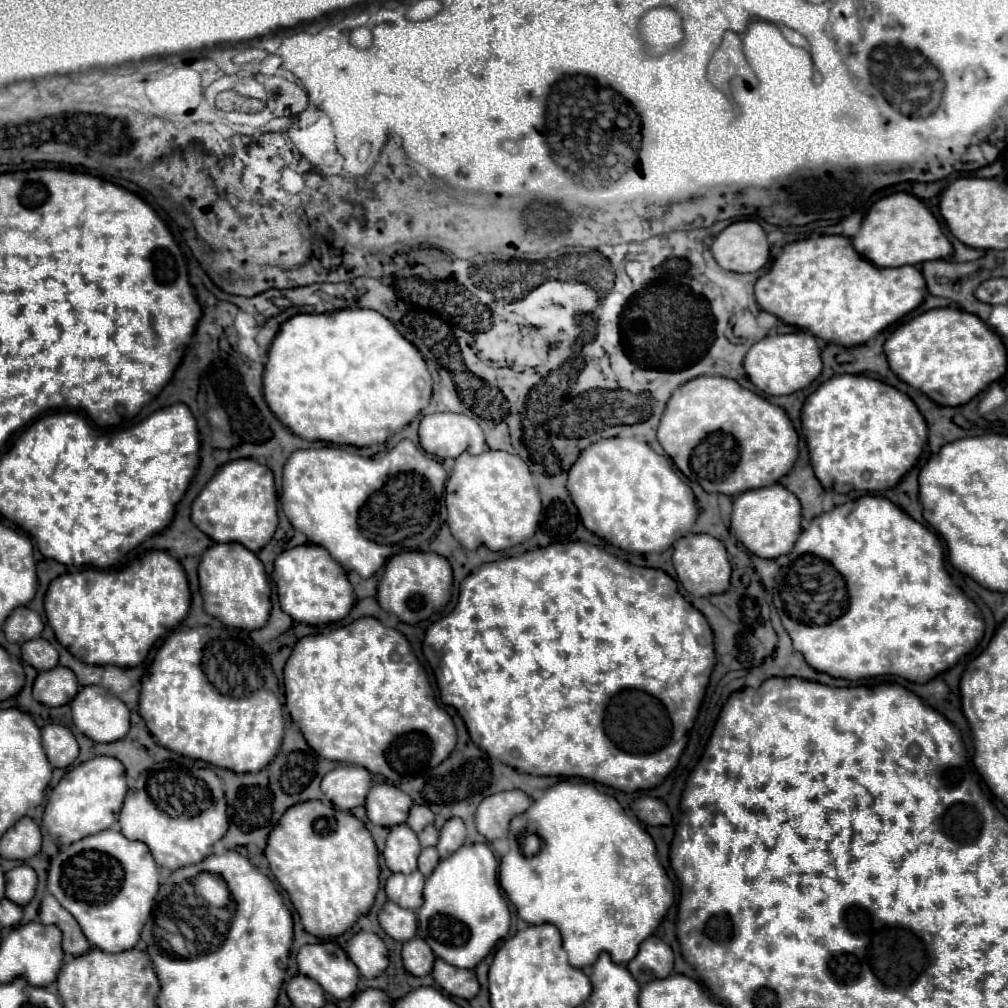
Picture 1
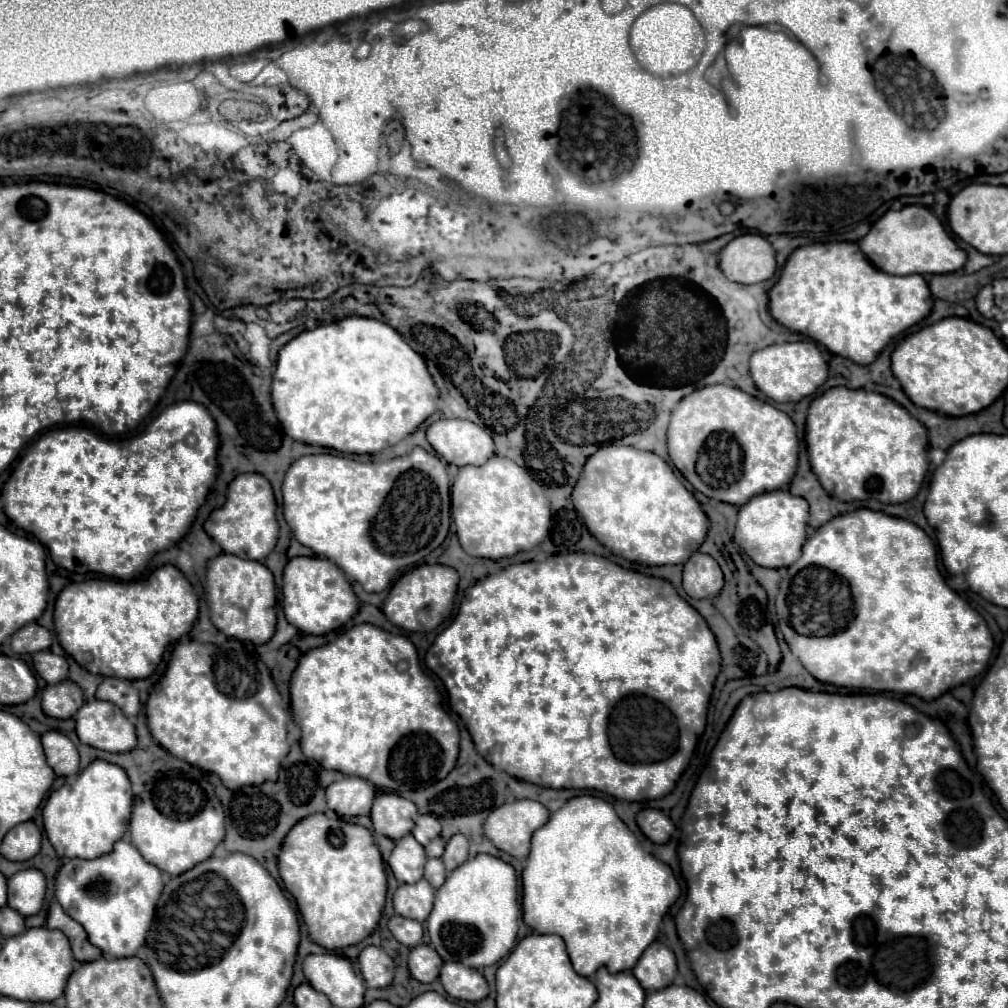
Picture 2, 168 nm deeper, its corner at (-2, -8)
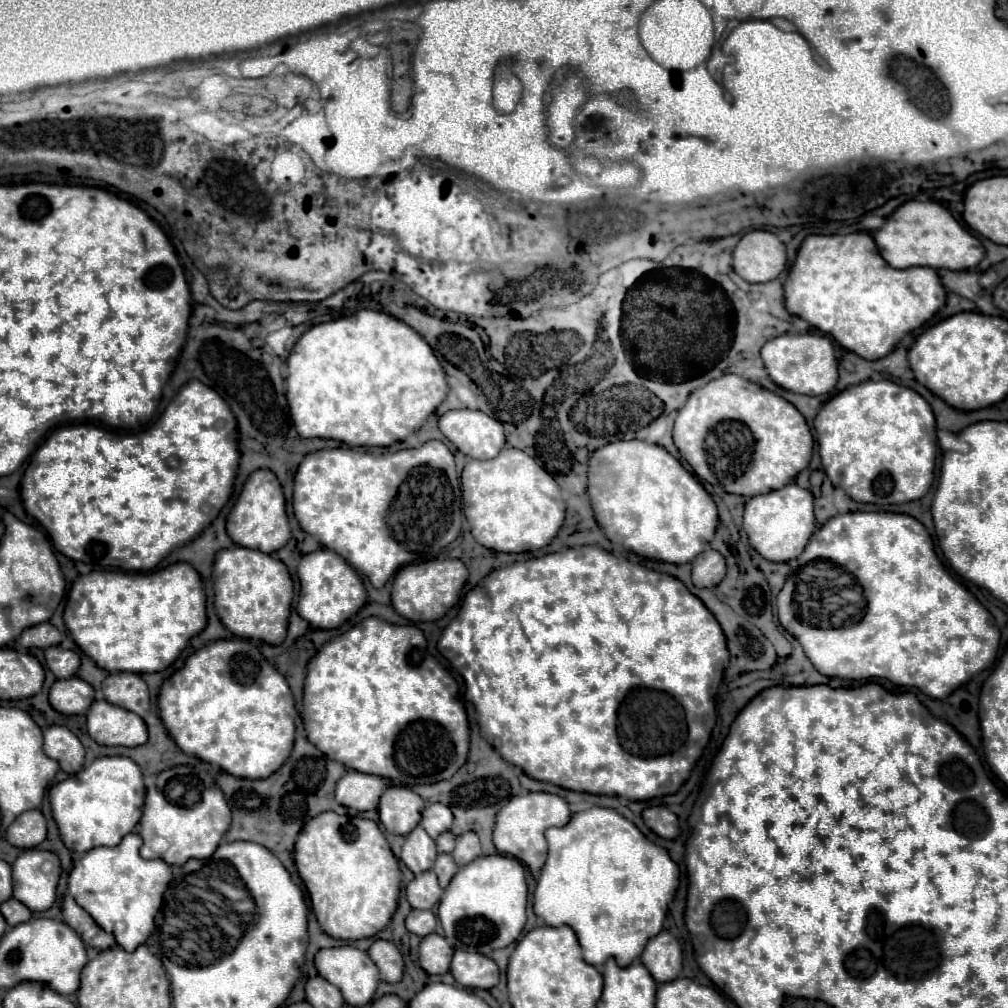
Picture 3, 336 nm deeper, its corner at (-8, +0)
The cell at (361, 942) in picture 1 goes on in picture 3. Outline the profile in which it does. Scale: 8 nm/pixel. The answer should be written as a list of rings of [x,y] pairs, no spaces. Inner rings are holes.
[[[377,939],[369,949],[371,961],[379,967],[381,981],[399,983],[403,977],[403,957],[391,941]]]

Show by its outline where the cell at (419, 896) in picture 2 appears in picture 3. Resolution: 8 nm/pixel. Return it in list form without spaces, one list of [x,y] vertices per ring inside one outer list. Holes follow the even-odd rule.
[[[425,871],[417,875],[407,885],[407,901],[413,909],[433,909],[443,895],[443,889],[437,883],[437,875],[433,871]]]

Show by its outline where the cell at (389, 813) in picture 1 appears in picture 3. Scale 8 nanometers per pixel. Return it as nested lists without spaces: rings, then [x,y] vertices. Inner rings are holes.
[[[389,787],[381,795],[379,803],[379,815],[381,823],[389,833],[395,835],[407,835],[419,825],[421,811],[423,811],[423,799],[413,793],[407,787]]]

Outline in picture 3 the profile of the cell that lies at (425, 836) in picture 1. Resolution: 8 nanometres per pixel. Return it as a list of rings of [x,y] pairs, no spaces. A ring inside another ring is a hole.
[[[445,831],[443,835],[439,835],[439,839],[435,839],[435,843],[437,843],[439,853],[451,853],[453,847],[455,847],[455,835]]]

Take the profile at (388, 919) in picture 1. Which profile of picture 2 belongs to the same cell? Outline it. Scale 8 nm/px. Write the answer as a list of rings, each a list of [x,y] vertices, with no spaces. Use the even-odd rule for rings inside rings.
[[[395,915],[389,921],[389,929],[391,929],[393,937],[407,947],[415,947],[423,939],[423,925],[415,919],[405,919],[401,915]]]

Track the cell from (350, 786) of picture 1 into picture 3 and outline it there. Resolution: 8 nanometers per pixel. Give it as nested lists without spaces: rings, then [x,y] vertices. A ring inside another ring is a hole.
[[[347,771],[335,787],[335,797],[337,803],[343,803],[343,807],[347,809],[369,811],[369,809],[377,809],[383,791],[385,791],[385,783],[381,777],[359,771]]]

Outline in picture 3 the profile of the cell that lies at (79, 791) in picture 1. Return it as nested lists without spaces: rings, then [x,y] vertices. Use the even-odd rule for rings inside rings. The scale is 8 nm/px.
[[[99,757],[89,767],[49,789],[53,819],[69,851],[85,853],[93,847],[115,847],[141,819],[145,785],[139,765],[129,757]]]

